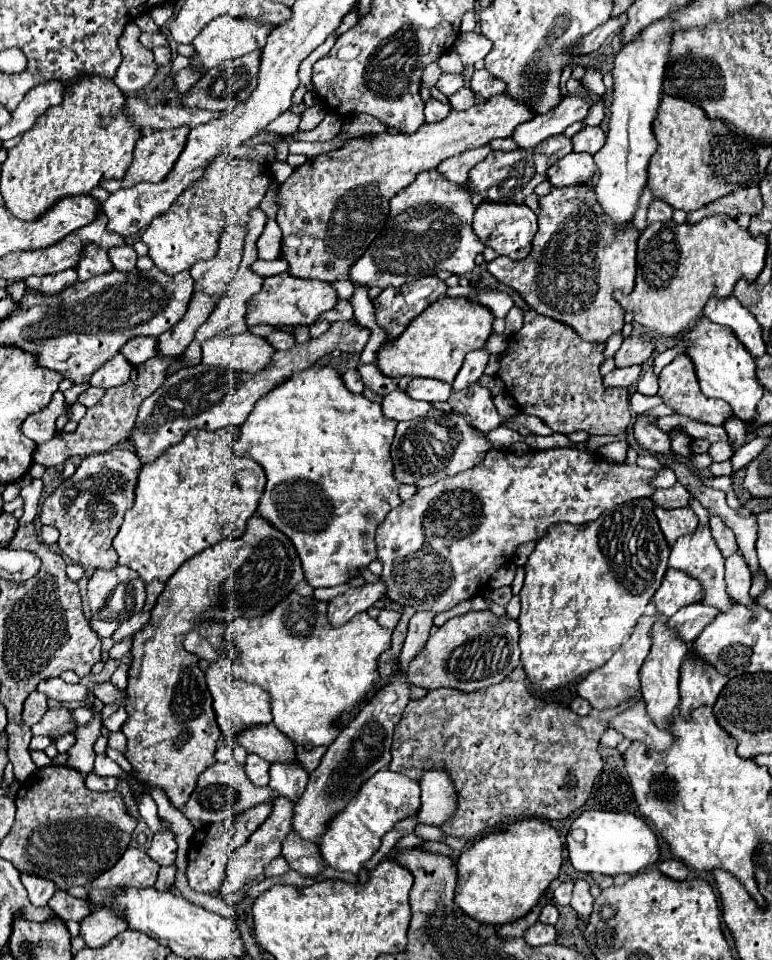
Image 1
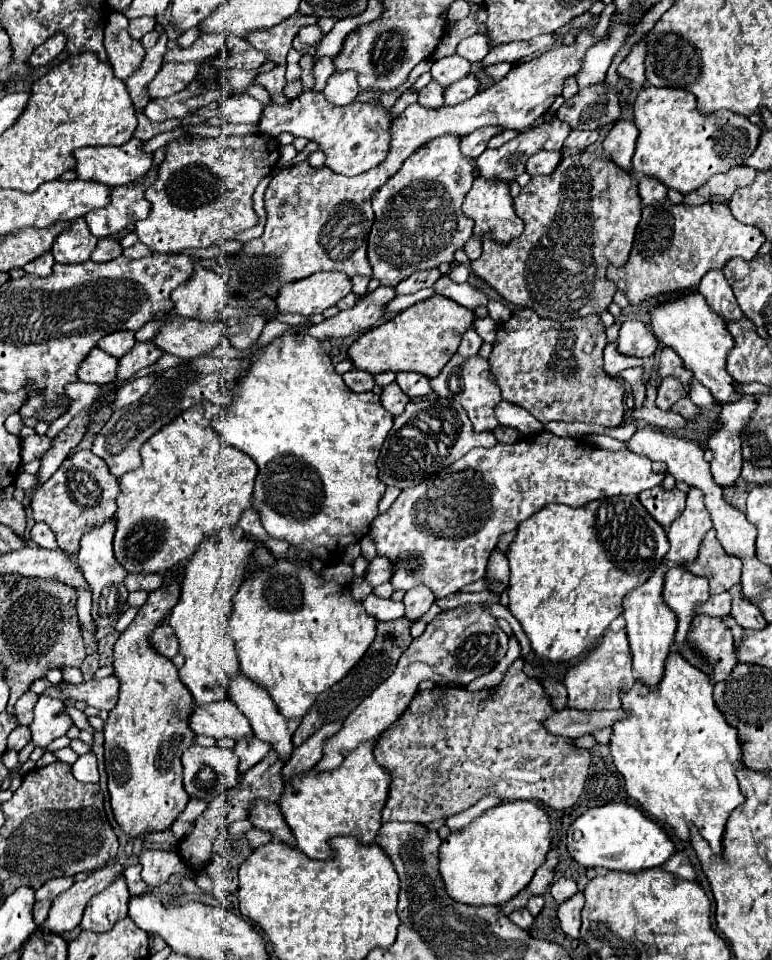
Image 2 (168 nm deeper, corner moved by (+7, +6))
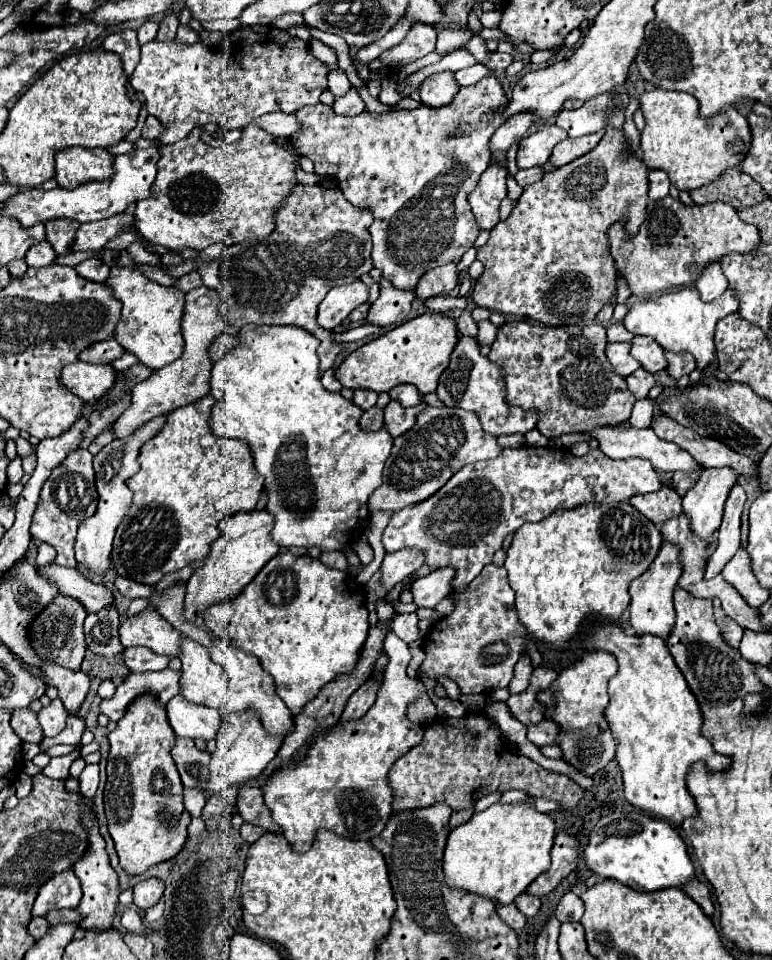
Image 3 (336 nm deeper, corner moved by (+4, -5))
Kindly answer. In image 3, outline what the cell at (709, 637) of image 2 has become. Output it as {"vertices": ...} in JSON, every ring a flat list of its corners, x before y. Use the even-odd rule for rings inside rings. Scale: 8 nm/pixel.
{"vertices":[[714,603,714,619,716,619,716,625,718,625,720,631,722,631,724,641,726,641,732,649,738,649,744,629,742,629,734,619,730,619,728,615,724,615,720,603]]}

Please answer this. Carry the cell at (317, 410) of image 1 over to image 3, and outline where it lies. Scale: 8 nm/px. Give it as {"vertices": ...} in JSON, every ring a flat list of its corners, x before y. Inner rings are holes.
{"vertices":[[244,325,240,329,240,339,242,343,228,351,228,355,224,355,218,363,214,363,212,369,212,379,210,379,210,395,214,397,214,411,212,411,212,419,210,419,210,427,216,435,220,437,230,437,230,439,238,439,248,443,250,451,252,451,252,459,254,459,254,467,256,471,264,477,264,487,268,493,268,513,274,517,274,529,270,533,272,541,278,543,280,547,318,547,320,551,340,551,346,545,352,545,354,541,360,539,360,535,366,529,368,517,370,517,370,509,368,509,368,497,370,493,382,485,382,469,384,469,384,461,390,455,392,449,392,435,386,431,386,425,382,425,378,431,364,431,360,427,360,417,362,417,362,409,358,405,354,405,352,401,344,399,340,393,332,393,328,389,322,387,320,383,320,367,318,367,318,339,314,335,310,335,308,331,288,325,288,327,274,327,274,325]]}

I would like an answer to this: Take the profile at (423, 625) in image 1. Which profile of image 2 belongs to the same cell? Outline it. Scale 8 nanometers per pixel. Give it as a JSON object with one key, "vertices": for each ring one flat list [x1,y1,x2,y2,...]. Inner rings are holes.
{"vertices":[[419,584,417,588,411,588,409,592,405,592,405,598,403,598,403,604,407,608,405,616,409,620,419,620,431,608,433,600,435,600,435,596,425,584]]}

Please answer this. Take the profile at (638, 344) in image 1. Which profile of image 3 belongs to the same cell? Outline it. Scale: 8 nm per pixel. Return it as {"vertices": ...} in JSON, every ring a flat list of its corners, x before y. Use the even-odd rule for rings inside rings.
{"vertices":[[636,335,630,345,632,345,630,355,632,355,636,361,640,361,640,365,642,365,646,371,656,373,656,371,666,369,664,349,662,349,658,343,654,343,654,339]]}

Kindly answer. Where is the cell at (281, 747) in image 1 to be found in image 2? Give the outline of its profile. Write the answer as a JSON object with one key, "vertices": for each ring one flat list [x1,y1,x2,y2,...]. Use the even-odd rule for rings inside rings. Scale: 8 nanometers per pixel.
{"vertices":[[229,698,203,706,195,704,189,716,189,728,195,734,213,736,215,740,227,736,233,740,253,736,249,720,237,710,237,706]]}

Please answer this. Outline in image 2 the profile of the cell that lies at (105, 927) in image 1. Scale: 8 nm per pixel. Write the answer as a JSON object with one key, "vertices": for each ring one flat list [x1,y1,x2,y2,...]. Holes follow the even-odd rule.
{"vertices":[[117,876,117,880,95,894,89,904,85,906,81,928,87,932,107,932,113,928,113,924,127,916,127,902,129,902,129,890,123,876]]}

